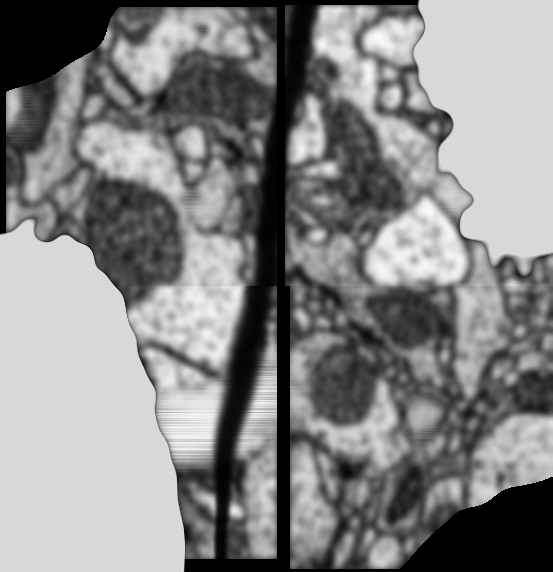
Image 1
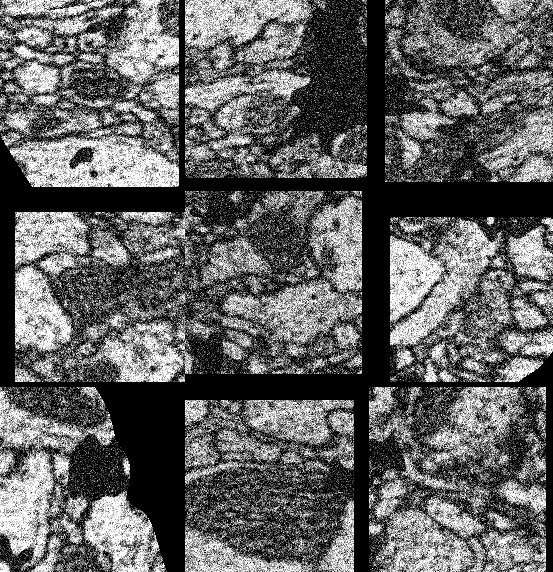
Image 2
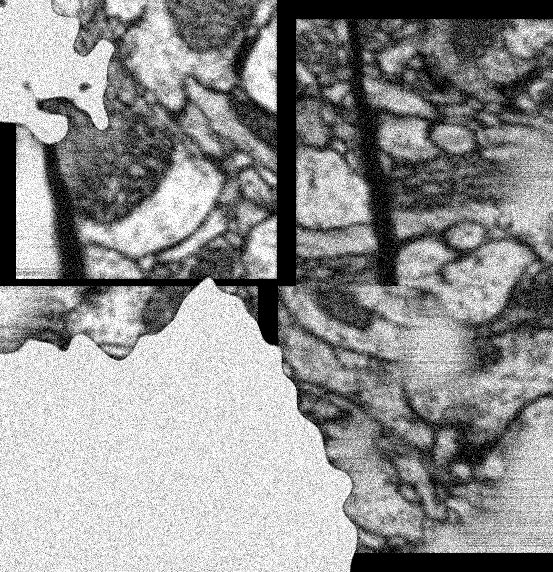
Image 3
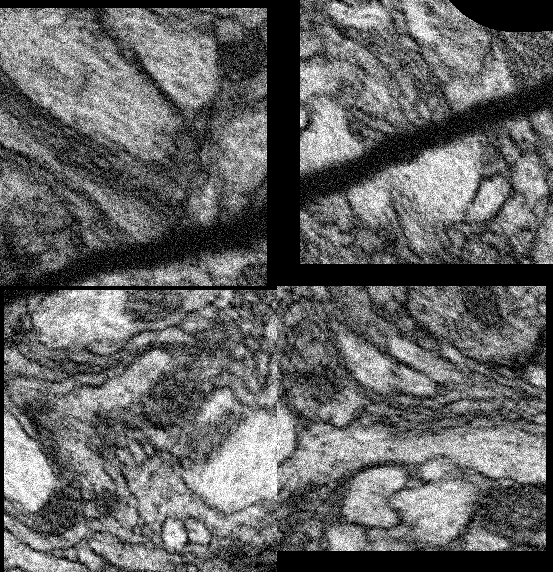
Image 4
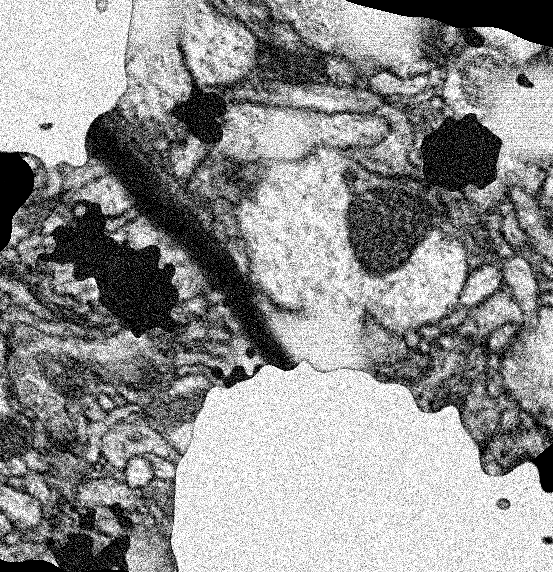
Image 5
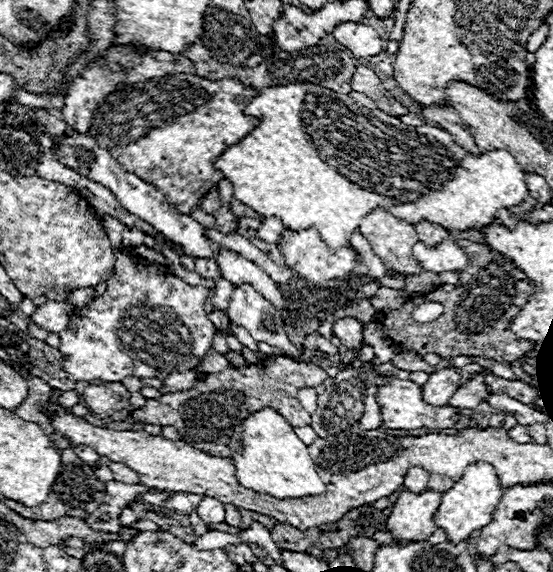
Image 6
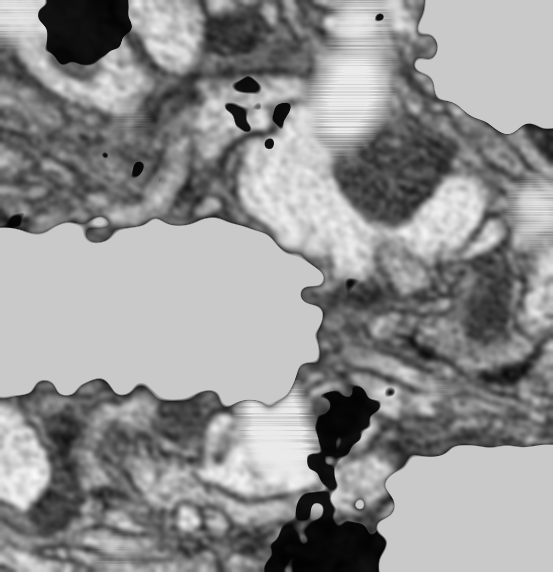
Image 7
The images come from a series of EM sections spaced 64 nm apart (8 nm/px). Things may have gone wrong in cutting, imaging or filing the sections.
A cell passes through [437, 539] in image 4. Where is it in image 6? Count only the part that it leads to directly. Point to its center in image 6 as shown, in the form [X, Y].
[469, 506]

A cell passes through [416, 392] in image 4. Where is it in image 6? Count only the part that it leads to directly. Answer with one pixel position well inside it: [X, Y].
[442, 385]

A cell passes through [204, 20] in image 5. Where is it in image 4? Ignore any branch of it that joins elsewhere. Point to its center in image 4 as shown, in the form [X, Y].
[184, 62]

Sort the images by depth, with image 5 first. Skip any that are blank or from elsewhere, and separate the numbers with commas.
5, 4, 7, 3, 2, 1, 6

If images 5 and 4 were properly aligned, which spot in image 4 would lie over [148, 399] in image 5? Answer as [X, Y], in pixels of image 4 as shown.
[176, 438]

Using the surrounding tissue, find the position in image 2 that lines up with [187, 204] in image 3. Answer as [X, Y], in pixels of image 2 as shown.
[24, 538]

